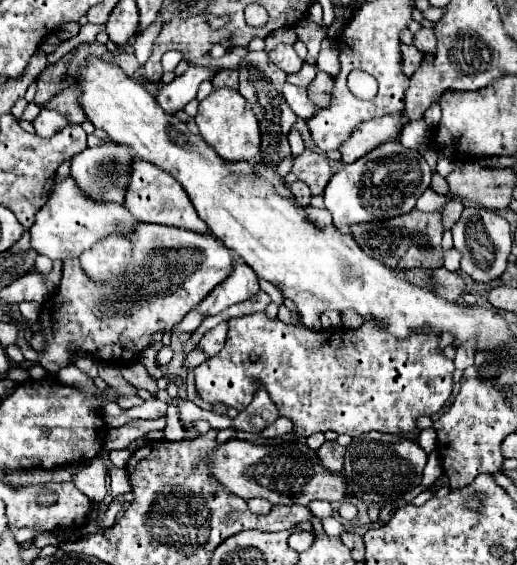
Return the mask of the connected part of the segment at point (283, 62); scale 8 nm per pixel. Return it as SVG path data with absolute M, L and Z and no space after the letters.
M278 44L272 52L268 52L268 56L284 72L298 72L304 64L302 58L298 58L294 46L288 46L288 44Z

